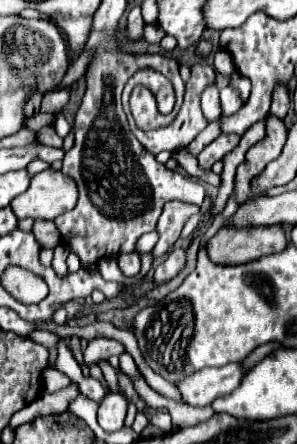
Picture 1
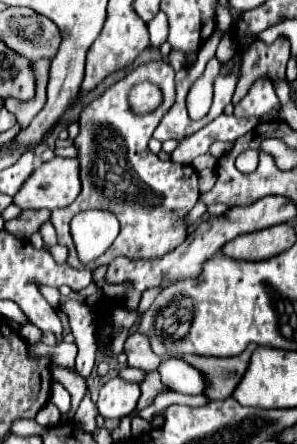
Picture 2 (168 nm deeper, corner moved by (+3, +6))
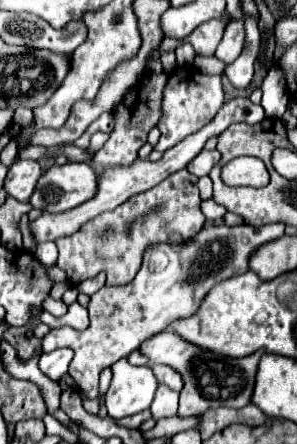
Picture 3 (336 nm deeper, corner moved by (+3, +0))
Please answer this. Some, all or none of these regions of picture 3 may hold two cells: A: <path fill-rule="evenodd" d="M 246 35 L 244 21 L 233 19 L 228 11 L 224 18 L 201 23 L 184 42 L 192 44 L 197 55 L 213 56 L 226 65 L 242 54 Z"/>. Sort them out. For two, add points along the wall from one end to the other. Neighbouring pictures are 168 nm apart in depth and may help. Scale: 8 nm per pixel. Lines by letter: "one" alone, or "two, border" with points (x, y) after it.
A: two, border (234, 19), (225, 27), (222, 38), (216, 46), (215, 54)

